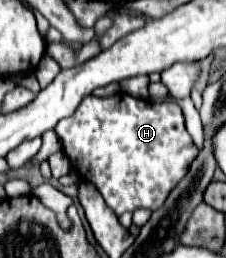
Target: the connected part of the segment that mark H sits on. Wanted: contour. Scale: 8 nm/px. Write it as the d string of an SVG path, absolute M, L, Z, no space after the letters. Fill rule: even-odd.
M116 93L104 99L88 95L80 103L76 113L62 119L54 131L62 141L62 149L68 155L72 169L84 181L90 181L100 191L106 205L116 215L122 215L126 211L136 211L138 207L152 209L152 211L162 207L162 203L166 201L166 195L170 195L170 191L186 175L190 163L198 155L198 149L184 127L184 115L178 105L174 103L152 105L128 93Z

